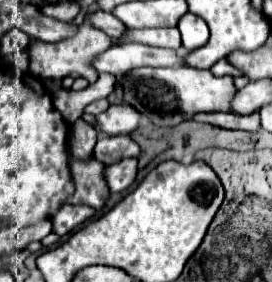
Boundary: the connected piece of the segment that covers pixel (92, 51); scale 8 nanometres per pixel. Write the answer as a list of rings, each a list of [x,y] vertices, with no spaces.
[[[88,19],[82,23],[82,27],[78,29],[78,33],[70,39],[58,41],[58,43],[40,43],[34,41],[30,45],[30,71],[40,77],[40,79],[56,79],[62,81],[64,77],[84,77],[90,84],[94,83],[98,78],[98,73],[92,67],[88,67],[88,63],[102,51],[106,51],[112,45],[112,41],[98,31]]]

